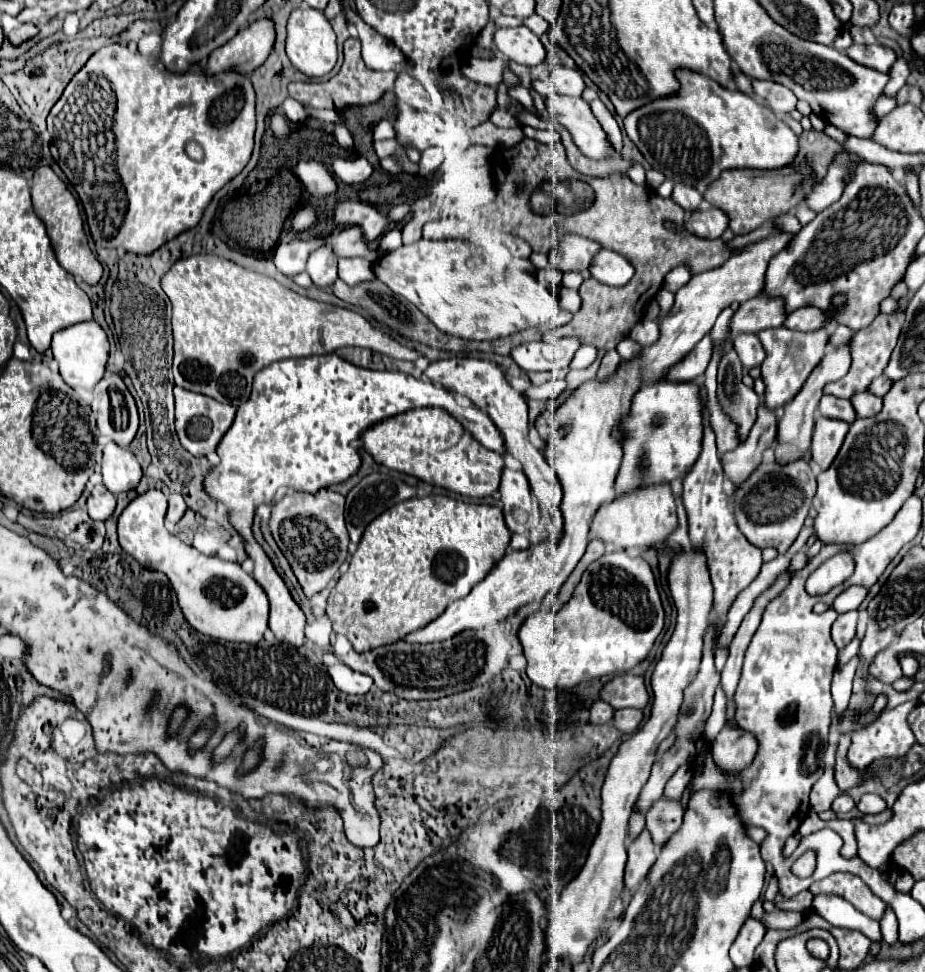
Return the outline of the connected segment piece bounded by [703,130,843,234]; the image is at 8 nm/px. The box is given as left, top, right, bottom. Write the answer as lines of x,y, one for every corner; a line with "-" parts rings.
803,132
803,136
799,138
799,154
789,166
789,176
763,170
723,170
721,178
717,178
717,182
713,182
705,190
703,198
705,202
723,210
729,216
729,228
733,230
733,234
747,234
759,228
769,218
775,218
777,214
785,214
795,208
803,200
803,192
807,190
807,186
813,186
827,174
829,164
841,150
841,144
823,132

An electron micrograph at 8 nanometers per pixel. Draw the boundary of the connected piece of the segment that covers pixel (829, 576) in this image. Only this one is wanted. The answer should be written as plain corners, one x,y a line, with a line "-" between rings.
837,554
831,560
823,562
805,584
805,590
809,594
827,594
833,586
841,584
845,578
853,574
853,560
849,554

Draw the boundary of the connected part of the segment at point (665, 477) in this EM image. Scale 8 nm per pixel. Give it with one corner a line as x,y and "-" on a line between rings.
659,382
641,388
631,404
631,414
623,428
627,438
623,442
623,462
615,480
617,496
639,486
671,482
681,478
687,468
695,464
703,440
701,414
701,384
697,382

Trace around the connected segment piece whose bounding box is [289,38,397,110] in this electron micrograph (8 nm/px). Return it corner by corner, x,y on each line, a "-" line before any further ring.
351,38
351,46
345,44
345,60
341,70
325,82
305,84
305,82
291,82
289,84
289,96
299,100
301,104
311,104
313,108
335,108
343,110
347,106
365,106
371,102
377,102
387,90
393,88
397,74
395,72
377,72
369,70
361,58
361,42

